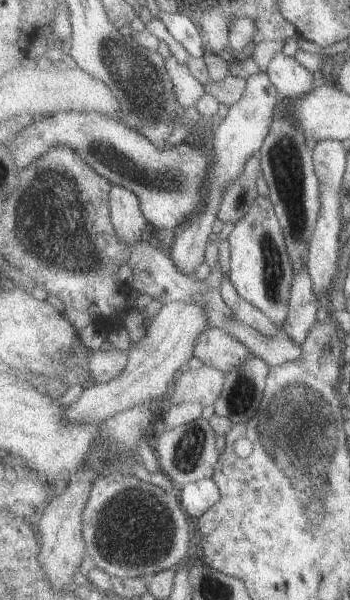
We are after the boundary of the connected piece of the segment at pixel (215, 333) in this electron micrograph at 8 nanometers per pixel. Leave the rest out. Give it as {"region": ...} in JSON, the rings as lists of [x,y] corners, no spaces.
{"region":[[[209,327],[200,335],[194,354],[204,365],[220,369],[224,374],[241,368],[255,356],[247,344],[216,327]]]}

